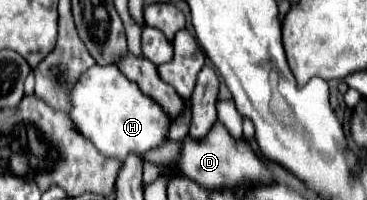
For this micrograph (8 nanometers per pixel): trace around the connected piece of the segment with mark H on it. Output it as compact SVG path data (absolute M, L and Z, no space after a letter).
M94 65L92 69L84 71L80 75L80 81L72 87L70 99L72 109L68 111L68 117L72 121L72 127L86 141L92 141L92 145L104 157L124 161L124 157L128 157L130 153L142 155L166 141L170 127L168 115L156 101L142 95L138 85L130 81L120 69L116 69L116 65Z

